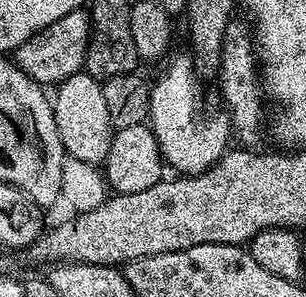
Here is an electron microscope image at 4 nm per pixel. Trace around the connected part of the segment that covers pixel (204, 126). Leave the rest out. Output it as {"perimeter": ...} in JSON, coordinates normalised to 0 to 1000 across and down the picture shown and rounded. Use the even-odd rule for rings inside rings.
{"perimeter":[[[559,185],[539,205],[529,246],[516,259],[500,259],[490,290],[490,384],[484,414],[490,434],[503,441],[510,478],[529,508],[529,535],[546,556],[572,566],[572,582],[598,593],[650,593],[667,572],[680,572],[712,542],[729,519],[755,495],[758,434],[752,428],[752,397],[735,374],[683,377],[673,350],[660,340],[660,296],[647,286],[654,266],[641,239],[631,199],[618,185],[569,189]]]}

